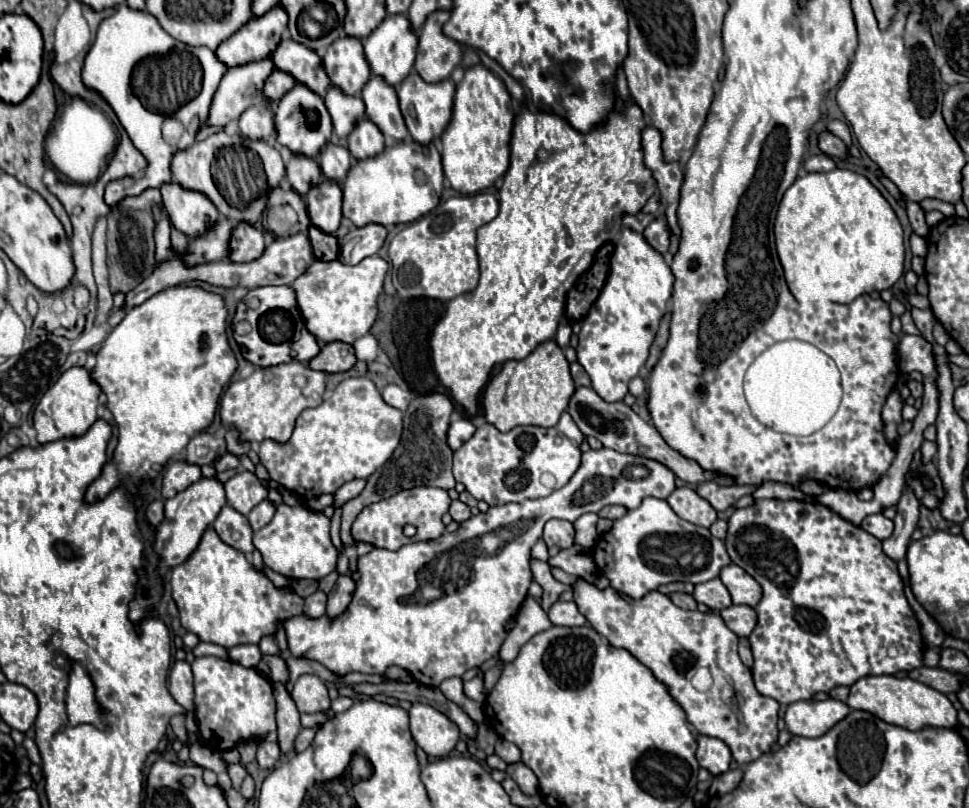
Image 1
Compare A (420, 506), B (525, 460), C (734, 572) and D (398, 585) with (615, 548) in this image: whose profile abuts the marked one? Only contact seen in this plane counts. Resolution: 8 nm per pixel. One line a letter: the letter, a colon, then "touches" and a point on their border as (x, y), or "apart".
A: apart
B: apart
C: touches (721, 569)
D: touches (645, 497)

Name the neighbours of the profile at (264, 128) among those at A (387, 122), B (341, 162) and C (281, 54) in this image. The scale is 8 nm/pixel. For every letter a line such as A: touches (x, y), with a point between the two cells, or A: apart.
A: apart
B: apart
C: apart

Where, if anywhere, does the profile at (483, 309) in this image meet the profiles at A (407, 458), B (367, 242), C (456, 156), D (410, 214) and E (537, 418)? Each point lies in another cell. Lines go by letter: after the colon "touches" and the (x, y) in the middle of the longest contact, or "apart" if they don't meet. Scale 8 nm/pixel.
A: touches (450, 396)
B: apart
C: touches (509, 146)
D: apart
E: touches (529, 353)

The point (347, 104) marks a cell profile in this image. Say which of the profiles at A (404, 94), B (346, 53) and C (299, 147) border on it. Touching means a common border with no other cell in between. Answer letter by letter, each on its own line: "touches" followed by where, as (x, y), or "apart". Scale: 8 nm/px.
A: apart
B: touches (343, 93)
C: touches (328, 115)

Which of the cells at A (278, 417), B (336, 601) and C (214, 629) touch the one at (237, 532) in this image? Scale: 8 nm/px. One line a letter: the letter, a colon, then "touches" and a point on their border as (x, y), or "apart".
A: apart
B: apart
C: touches (227, 544)

